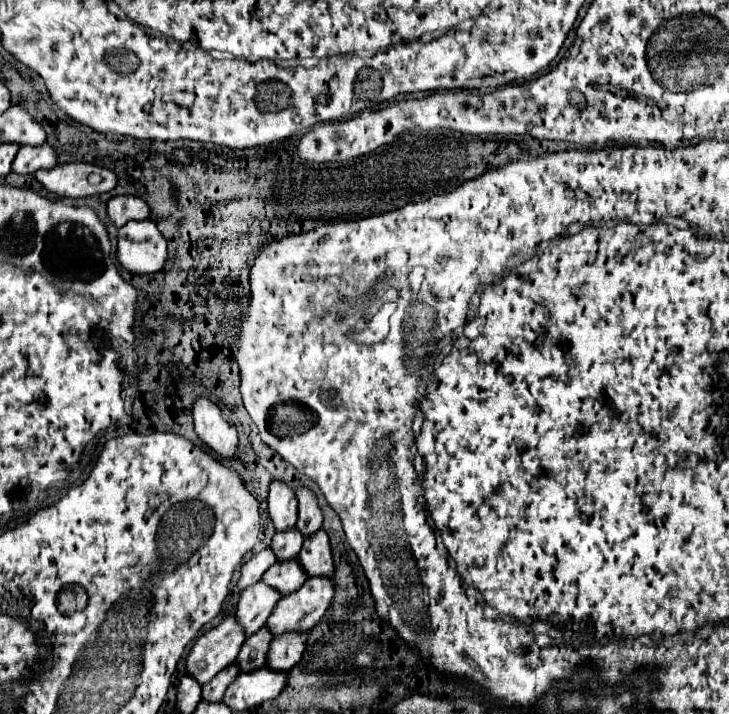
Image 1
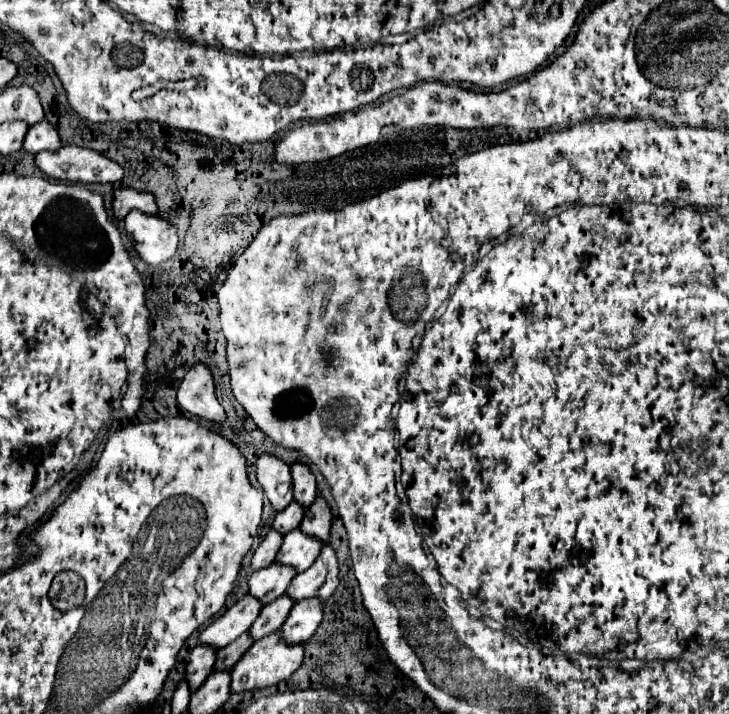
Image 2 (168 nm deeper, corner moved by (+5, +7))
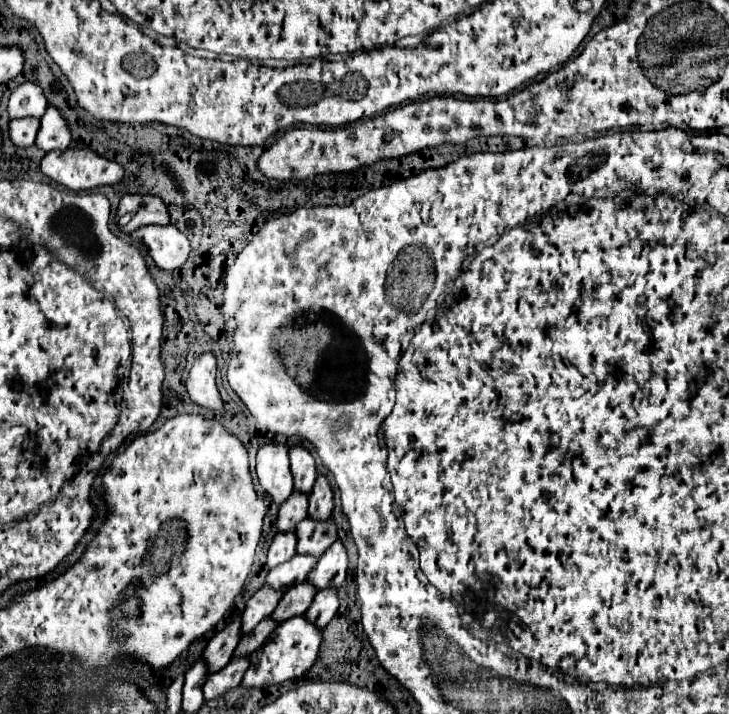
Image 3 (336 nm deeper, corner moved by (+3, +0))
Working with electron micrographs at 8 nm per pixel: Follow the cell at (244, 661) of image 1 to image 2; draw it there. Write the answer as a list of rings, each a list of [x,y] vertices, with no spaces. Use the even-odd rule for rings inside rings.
[[[286,594],[280,596],[280,598],[276,598],[272,604],[264,606],[260,610],[260,616],[256,618],[256,622],[252,624],[252,628],[248,630],[248,634],[252,636],[252,640],[258,642],[260,638],[276,632],[284,624],[284,620],[288,618],[288,612],[290,612],[292,606],[294,606],[294,600],[288,600]]]

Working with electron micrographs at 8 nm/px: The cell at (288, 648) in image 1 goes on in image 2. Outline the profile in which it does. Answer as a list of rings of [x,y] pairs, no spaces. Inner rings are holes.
[[[320,600],[296,602],[278,632],[280,638],[286,644],[304,644],[306,640],[310,640],[310,636],[322,622],[322,606],[324,604]]]

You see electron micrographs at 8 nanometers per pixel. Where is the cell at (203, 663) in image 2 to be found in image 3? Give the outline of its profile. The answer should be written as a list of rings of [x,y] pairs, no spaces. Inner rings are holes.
[[[236,617],[208,641],[204,655],[202,655],[208,663],[208,673],[214,673],[214,671],[226,667],[226,663],[234,655],[234,649],[238,645],[240,637],[242,637],[242,625],[240,625],[240,617]]]

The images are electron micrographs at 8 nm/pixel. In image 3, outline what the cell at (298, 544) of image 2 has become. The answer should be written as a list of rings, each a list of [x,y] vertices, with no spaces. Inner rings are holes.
[[[306,517],[302,523],[298,523],[296,535],[298,535],[298,553],[314,557],[320,557],[338,539],[336,523],[332,517],[326,521]]]

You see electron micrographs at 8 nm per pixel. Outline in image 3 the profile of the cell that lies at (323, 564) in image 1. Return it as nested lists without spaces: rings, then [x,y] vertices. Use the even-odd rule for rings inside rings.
[[[318,475],[310,493],[308,515],[314,519],[328,519],[332,515],[332,505],[334,505],[334,493],[330,489],[330,483],[324,475]]]

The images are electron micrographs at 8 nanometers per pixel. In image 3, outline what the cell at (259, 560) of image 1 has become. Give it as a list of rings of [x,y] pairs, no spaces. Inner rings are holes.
[[[296,531],[276,533],[272,539],[272,545],[268,549],[268,567],[274,569],[276,565],[292,559],[296,555]]]

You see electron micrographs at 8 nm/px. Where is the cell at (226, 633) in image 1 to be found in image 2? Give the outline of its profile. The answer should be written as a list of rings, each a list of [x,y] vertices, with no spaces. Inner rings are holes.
[[[252,596],[240,598],[232,608],[228,608],[222,616],[218,616],[208,628],[204,628],[198,636],[200,644],[206,644],[214,650],[220,650],[234,642],[240,634],[244,634],[252,622],[256,620],[262,604]]]

